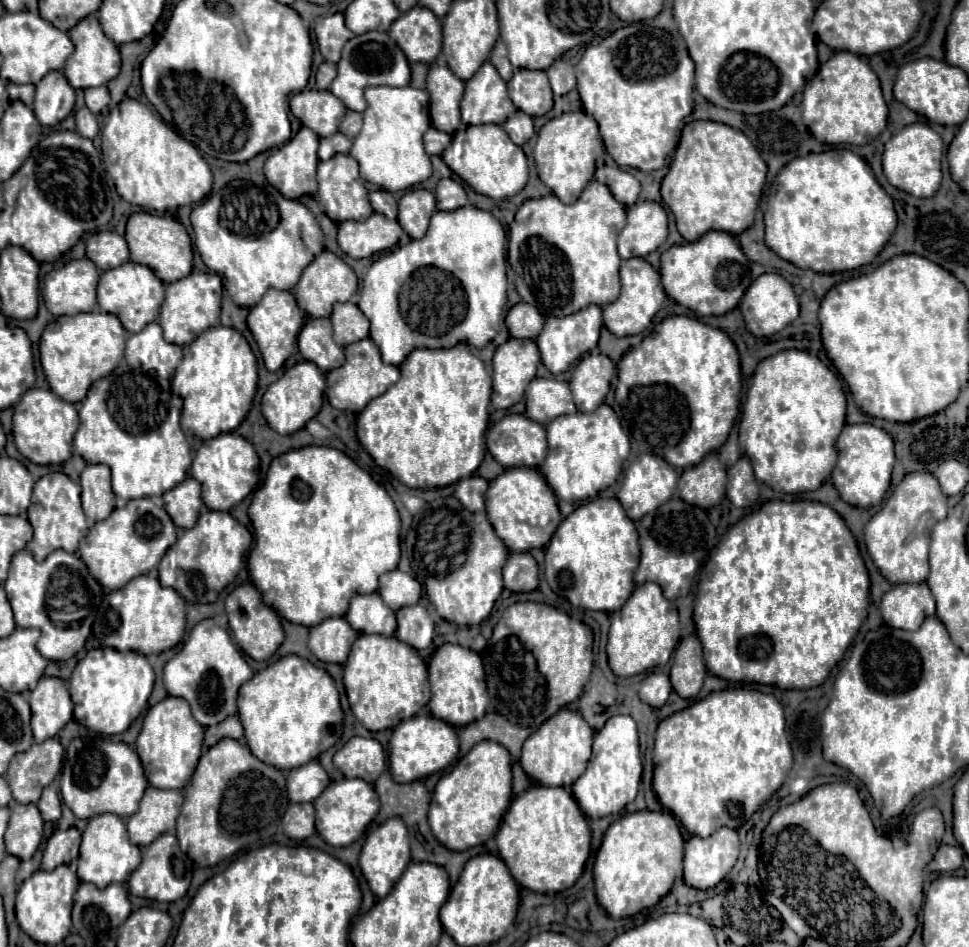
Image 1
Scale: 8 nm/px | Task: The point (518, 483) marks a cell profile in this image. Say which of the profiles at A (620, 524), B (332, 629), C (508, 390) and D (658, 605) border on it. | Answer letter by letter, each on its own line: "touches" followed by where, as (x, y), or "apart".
A: touches (553, 534)
B: apart
C: apart
D: apart

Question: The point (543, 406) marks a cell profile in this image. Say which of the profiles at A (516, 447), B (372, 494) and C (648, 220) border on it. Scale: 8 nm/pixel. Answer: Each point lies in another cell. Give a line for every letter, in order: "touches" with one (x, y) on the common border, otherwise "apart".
A: touches (534, 421)
B: apart
C: apart

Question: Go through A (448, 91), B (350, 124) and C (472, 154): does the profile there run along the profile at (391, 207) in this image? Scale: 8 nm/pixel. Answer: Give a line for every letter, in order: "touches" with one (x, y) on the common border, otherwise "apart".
A: apart
B: apart
C: apart

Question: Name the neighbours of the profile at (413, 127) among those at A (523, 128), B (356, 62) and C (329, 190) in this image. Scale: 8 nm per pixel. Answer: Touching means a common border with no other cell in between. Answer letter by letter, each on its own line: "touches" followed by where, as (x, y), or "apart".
A: apart
B: touches (377, 86)
C: touches (358, 167)

